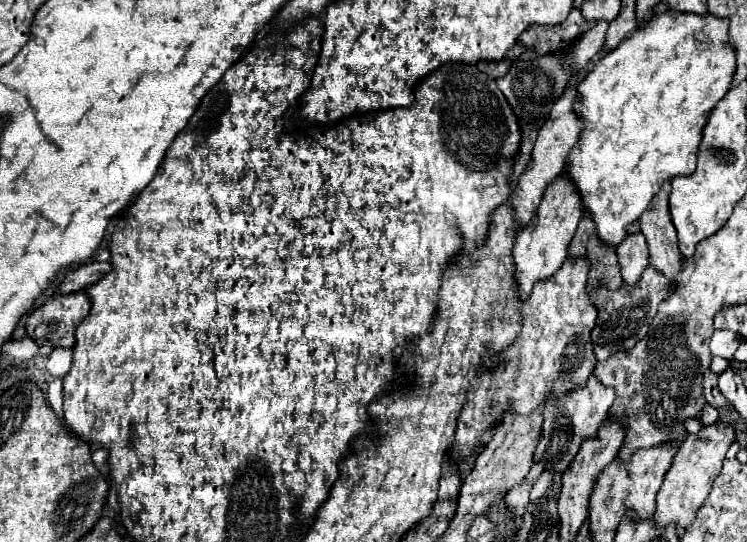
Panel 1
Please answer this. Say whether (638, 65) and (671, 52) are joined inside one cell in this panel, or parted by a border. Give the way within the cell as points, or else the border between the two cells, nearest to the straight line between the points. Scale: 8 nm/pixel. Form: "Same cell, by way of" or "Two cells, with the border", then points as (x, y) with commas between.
Same cell, by way of (656, 61)

